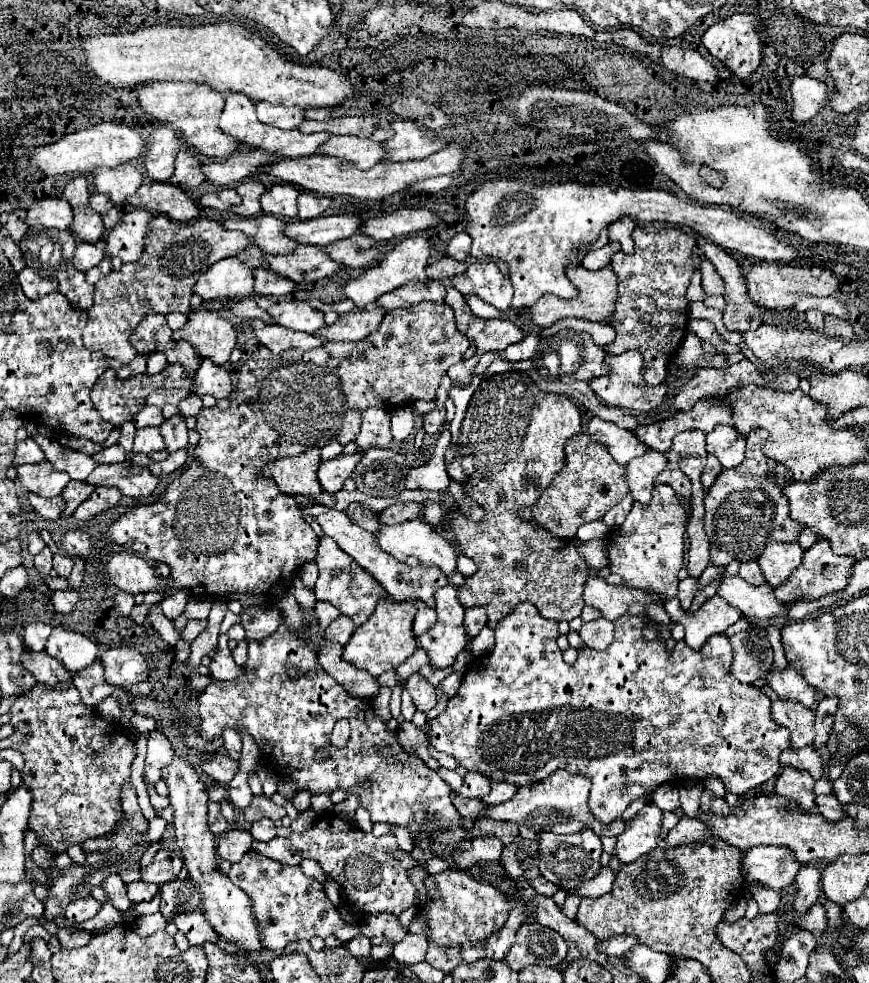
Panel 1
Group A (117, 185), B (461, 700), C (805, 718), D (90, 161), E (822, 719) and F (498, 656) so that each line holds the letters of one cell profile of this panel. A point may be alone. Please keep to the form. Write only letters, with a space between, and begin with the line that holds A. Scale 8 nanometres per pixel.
A
B F
C
D
E

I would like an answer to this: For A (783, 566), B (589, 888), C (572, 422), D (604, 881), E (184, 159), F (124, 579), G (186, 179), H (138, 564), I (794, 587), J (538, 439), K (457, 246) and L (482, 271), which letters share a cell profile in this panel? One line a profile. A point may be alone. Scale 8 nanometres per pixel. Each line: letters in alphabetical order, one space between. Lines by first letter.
A
B D
C J
E G
F H
I
K
L

